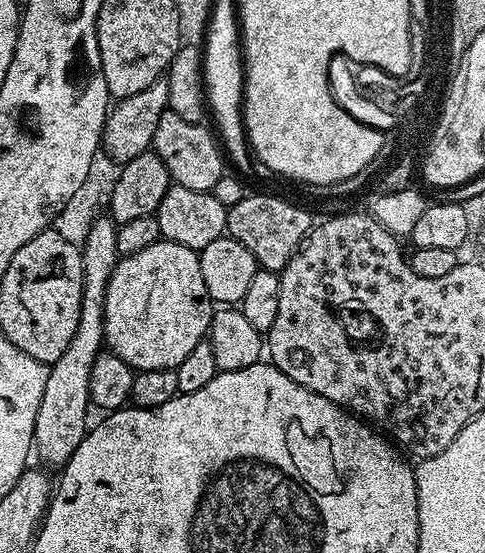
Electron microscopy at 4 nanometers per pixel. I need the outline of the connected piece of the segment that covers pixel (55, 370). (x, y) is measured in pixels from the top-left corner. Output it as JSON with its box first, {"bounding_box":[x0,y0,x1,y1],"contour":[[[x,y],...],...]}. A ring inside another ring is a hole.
{"bounding_box":[31,217,119,469],"contour":[[[98,217],[91,225],[84,243],[80,244],[83,297],[79,309],[79,325],[75,325],[75,337],[71,337],[71,345],[63,349],[63,357],[48,364],[47,385],[43,389],[43,398],[39,401],[39,413],[35,413],[35,433],[31,447],[36,458],[38,455],[46,463],[42,464],[49,469],[64,467],[75,449],[79,449],[79,445],[85,440],[87,424],[90,422],[89,411],[91,412],[91,365],[95,365],[97,352],[102,350],[105,342],[105,290],[119,258],[115,245],[117,228],[118,224],[112,218]]]}

